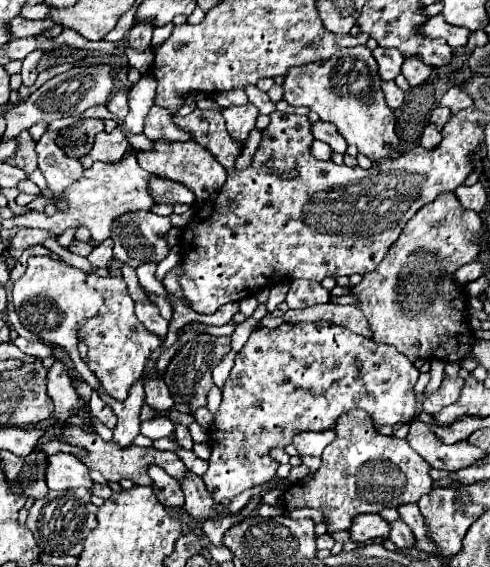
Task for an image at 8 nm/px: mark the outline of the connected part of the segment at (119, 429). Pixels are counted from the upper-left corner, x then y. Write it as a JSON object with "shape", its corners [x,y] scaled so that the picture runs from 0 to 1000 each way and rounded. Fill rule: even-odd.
{"shape":[[[290,658],[290,665],[265,683],[257,707],[237,707],[224,697],[212,693],[204,679],[202,697],[241,732],[241,746],[233,753],[233,778],[249,788],[261,788],[278,767],[286,767],[286,721],[294,714],[294,672],[298,665],[310,665],[310,658]]]}

